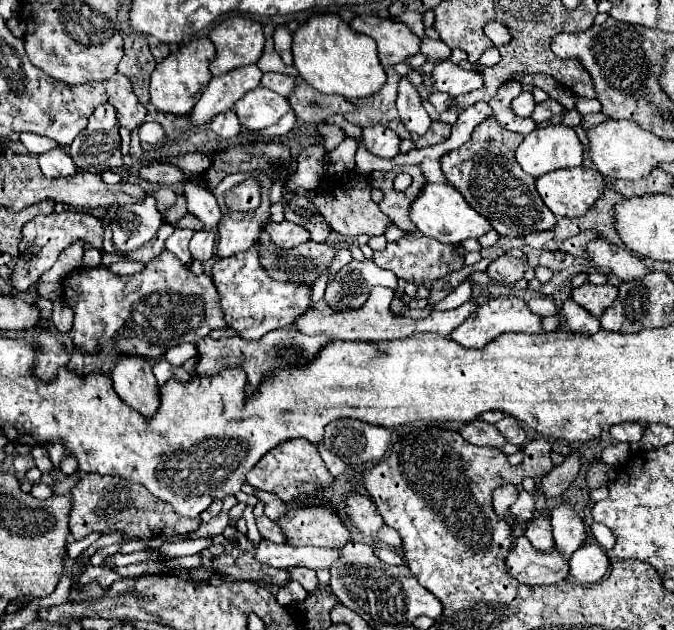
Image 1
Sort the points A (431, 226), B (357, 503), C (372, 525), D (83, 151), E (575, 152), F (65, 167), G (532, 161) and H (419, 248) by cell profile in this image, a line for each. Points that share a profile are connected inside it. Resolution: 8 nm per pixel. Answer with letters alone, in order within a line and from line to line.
A
B C
D
E G
F
H

